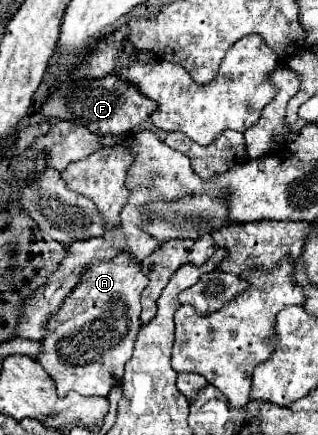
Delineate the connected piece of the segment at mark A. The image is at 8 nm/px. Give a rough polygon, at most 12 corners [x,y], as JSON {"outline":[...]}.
{"outline":[[129,253],[85,267],[35,357],[69,391],[107,397],[141,327]]}

